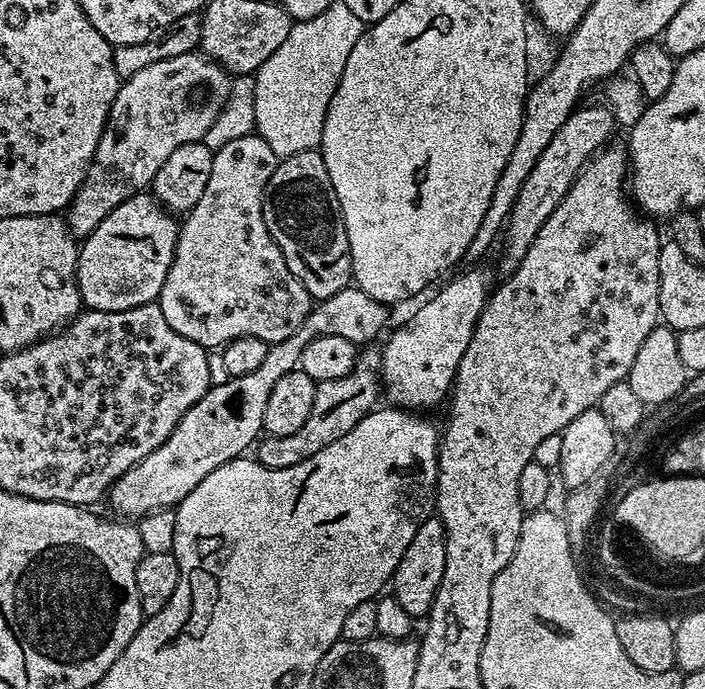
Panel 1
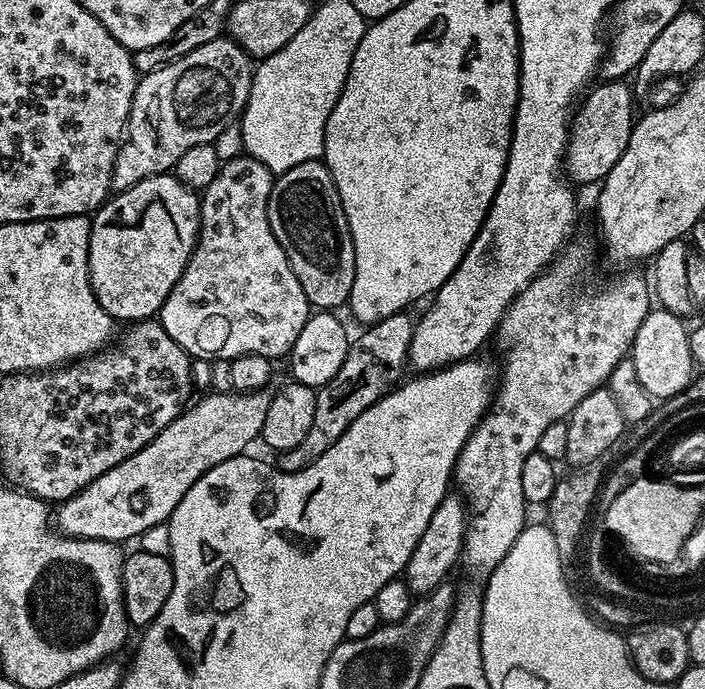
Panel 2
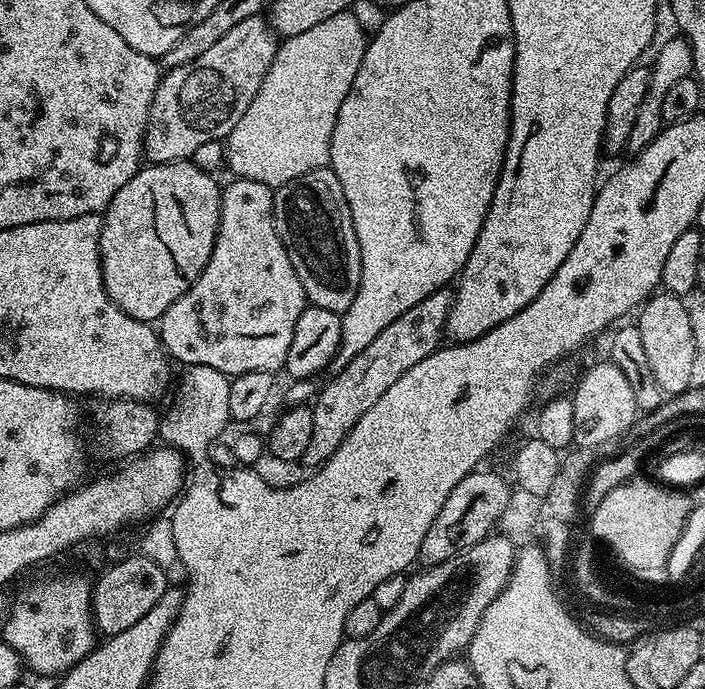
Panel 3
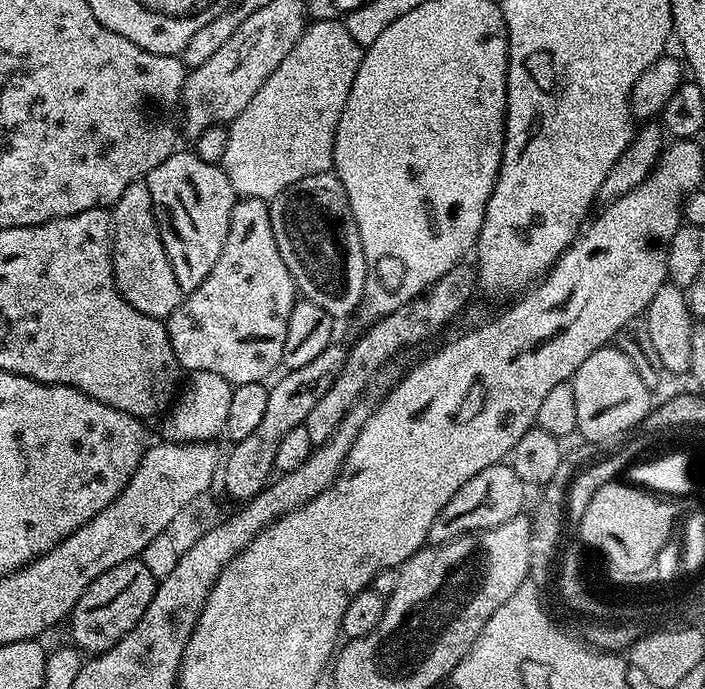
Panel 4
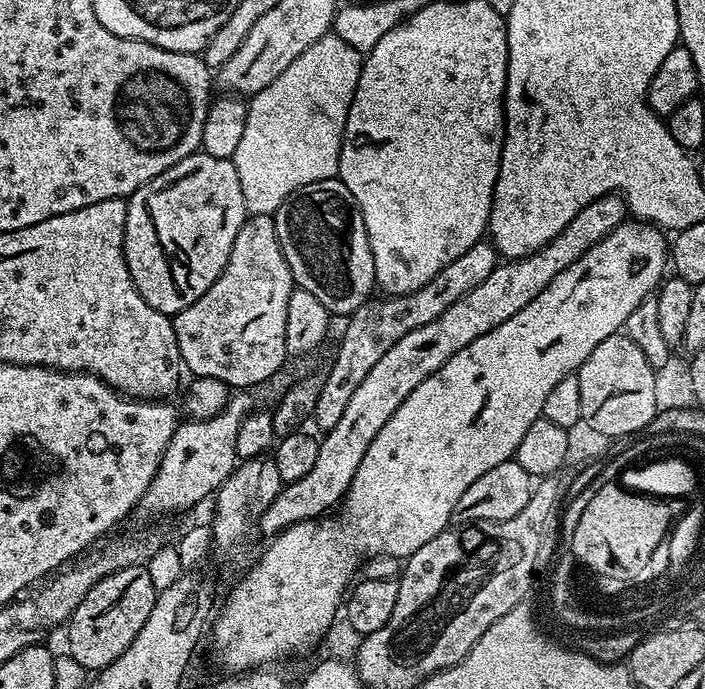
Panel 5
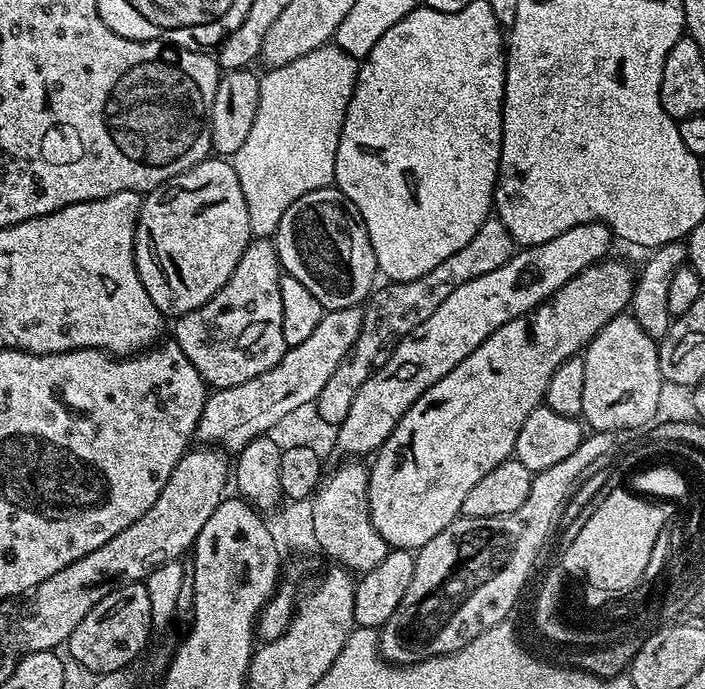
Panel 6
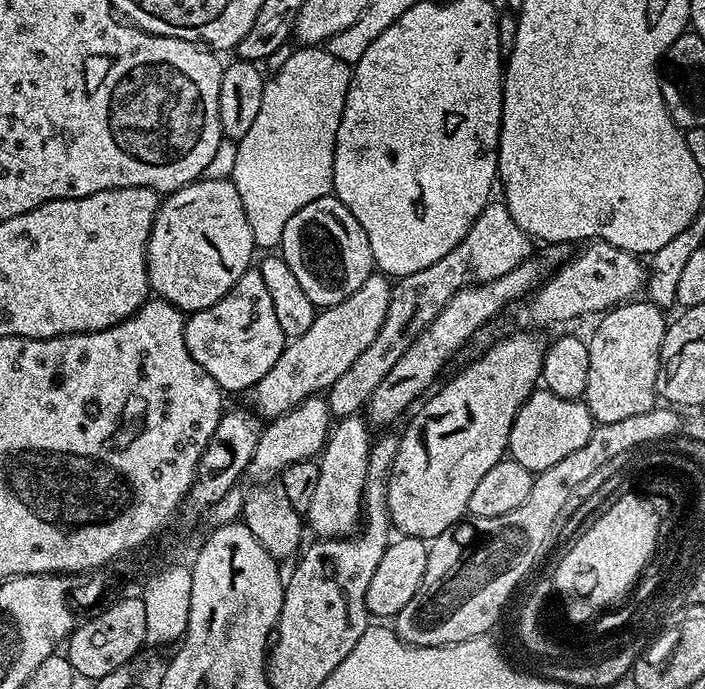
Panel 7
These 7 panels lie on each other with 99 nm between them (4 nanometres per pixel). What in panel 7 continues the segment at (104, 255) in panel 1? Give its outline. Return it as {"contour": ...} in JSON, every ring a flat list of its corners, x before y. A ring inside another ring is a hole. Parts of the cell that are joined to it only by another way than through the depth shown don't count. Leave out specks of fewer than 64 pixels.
{"contour":[[201,178,177,192,167,193,161,199,148,239,148,282,159,299,170,302,185,314,206,310,219,302,234,282,238,282,238,278,253,267,252,252,256,251,250,222,246,222,246,210,242,210,242,198,238,198,238,190,231,179]]}

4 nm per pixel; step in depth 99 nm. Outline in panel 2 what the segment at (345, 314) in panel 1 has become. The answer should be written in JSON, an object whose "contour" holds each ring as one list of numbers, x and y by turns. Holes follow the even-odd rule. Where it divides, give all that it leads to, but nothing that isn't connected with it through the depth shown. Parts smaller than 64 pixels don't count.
{"contour":[[209,391,196,405,185,407,158,438,154,438,138,454,118,462,102,478,94,478,69,500,59,501,54,524,66,536,83,540,135,541,150,526,158,526,172,517,186,490,214,466,235,456,243,456,255,440,261,439,266,410,272,392]]}

